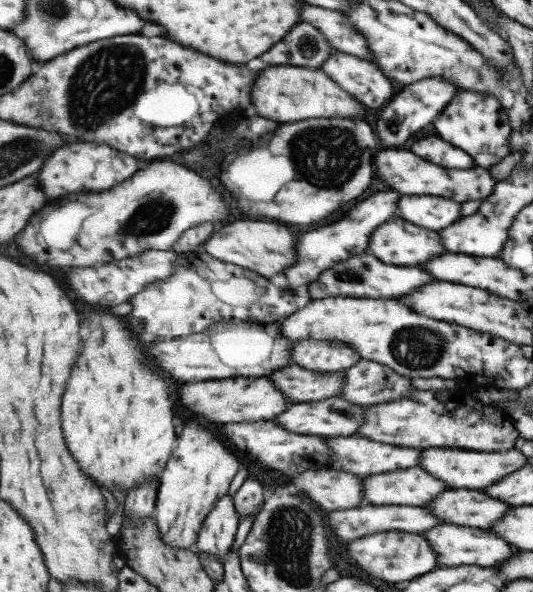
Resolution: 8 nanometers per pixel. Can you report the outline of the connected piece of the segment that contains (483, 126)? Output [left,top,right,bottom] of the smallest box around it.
[434,90,514,167]

